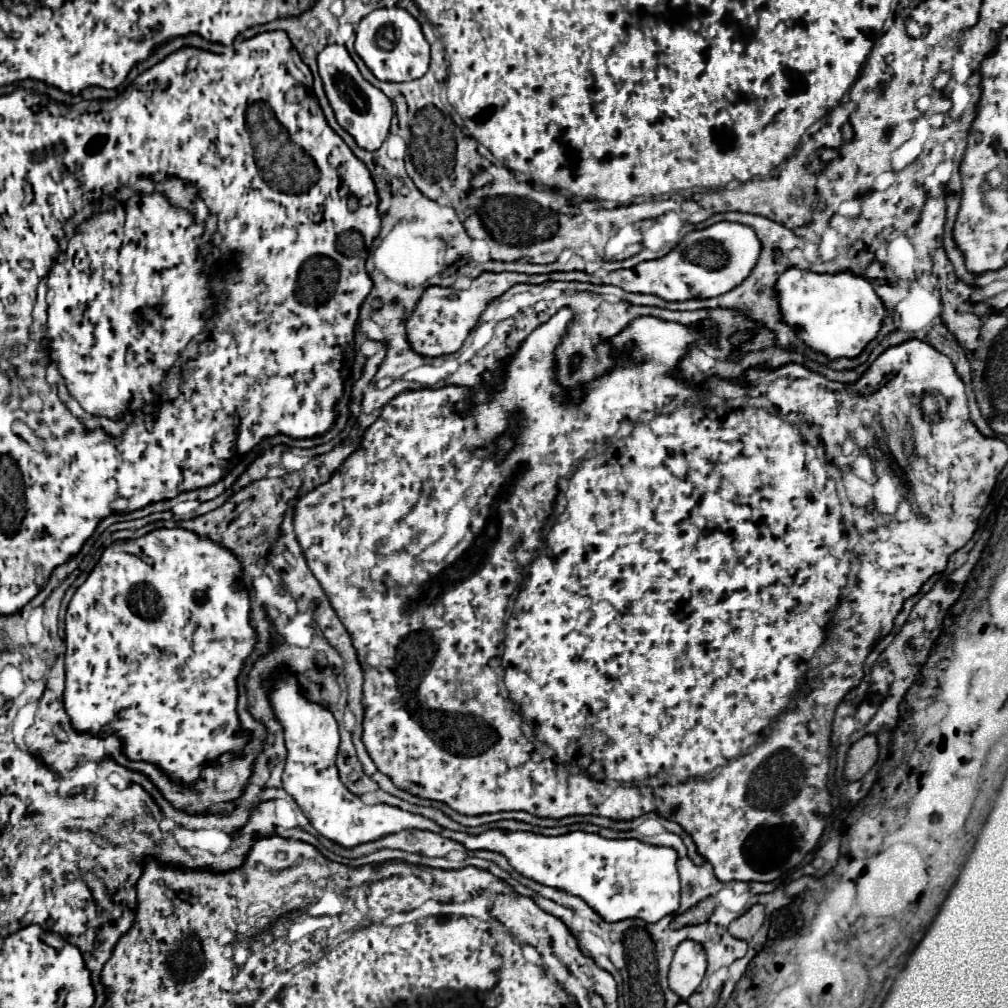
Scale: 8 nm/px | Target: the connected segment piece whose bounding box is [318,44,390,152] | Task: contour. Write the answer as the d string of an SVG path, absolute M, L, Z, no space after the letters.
M330 44L318 54L318 72L338 124L356 140L360 148L368 152L378 150L390 130L390 98L362 78L348 50L340 44Z

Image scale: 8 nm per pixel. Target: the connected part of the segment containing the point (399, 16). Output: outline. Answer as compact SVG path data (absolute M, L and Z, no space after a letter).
M380 8L364 16L356 28L356 54L368 70L382 82L408 82L426 74L430 62L430 46L420 24L402 8Z

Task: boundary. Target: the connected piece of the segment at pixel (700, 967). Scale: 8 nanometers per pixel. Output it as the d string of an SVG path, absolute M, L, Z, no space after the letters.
M684 940L676 948L676 954L668 972L670 990L686 1000L700 986L704 978L704 970L706 970L704 948L694 940Z

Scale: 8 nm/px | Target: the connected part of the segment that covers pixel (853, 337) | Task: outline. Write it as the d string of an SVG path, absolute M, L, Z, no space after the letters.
M790 268L774 284L778 308L782 320L794 326L798 338L814 352L824 354L830 360L836 358L858 358L868 342L872 342L886 318L888 310L872 284L854 272L818 274L810 270Z

